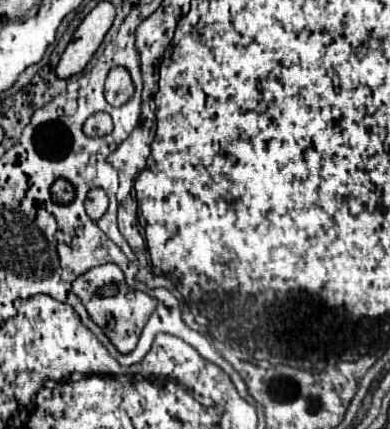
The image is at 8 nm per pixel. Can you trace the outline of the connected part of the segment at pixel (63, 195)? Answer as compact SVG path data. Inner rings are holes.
M57 179L51 187L55 203L69 203L73 199L73 185L67 179Z

